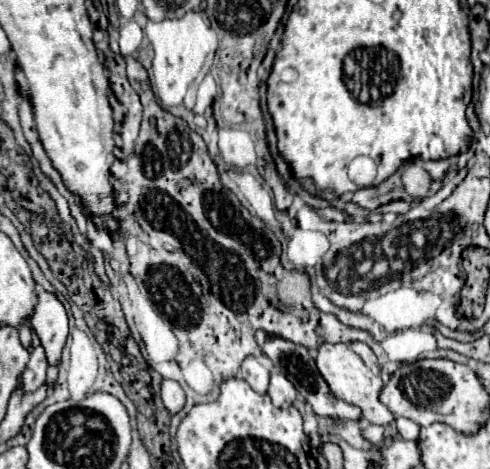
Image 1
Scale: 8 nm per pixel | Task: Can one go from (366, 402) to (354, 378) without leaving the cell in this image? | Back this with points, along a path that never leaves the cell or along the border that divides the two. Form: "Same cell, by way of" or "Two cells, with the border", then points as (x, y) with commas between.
Same cell, by way of (361, 389)

